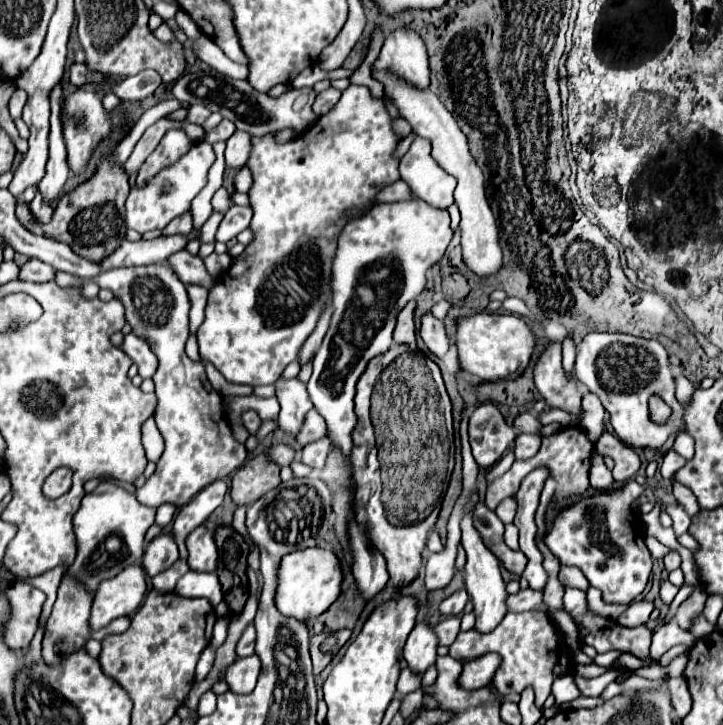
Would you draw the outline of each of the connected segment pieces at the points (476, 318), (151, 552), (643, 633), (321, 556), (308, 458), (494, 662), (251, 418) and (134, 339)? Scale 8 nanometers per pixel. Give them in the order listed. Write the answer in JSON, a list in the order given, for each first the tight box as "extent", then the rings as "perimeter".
[{"extent":[455,313,535,381],"perimeter":[[[477,313],[457,323],[455,345],[459,351],[459,363],[463,371],[477,375],[485,381],[505,381],[523,375],[523,371],[531,363],[531,357],[535,353],[535,335],[521,317],[509,313]]]},{"extent":[143,533,179,577],"perimeter":[[[161,533],[147,545],[143,555],[143,567],[149,577],[155,577],[159,571],[171,567],[177,559],[179,559],[179,551],[173,535]]]},{"extent":[563,589,653,661],"perimeter":[[[565,589],[565,595],[563,595],[563,605],[565,605],[565,611],[573,617],[575,625],[577,625],[577,631],[579,631],[579,639],[591,647],[595,647],[597,653],[607,653],[607,651],[621,651],[621,653],[631,653],[635,655],[637,659],[641,661],[651,661],[651,655],[649,655],[649,647],[651,647],[651,639],[653,639],[653,631],[645,625],[641,627],[623,627],[619,623],[615,623],[613,619],[609,617],[601,617],[597,613],[593,613],[589,607],[587,607],[587,601],[585,601],[585,591],[579,591],[579,589]]]},{"extent":[275,549,341,621],"perimeter":[[[303,549],[289,553],[279,565],[279,587],[275,595],[277,609],[287,617],[297,617],[299,621],[319,617],[325,613],[341,595],[341,563],[331,549]]]},{"extent":[301,437,329,469],"perimeter":[[[325,437],[323,441],[315,441],[315,443],[309,443],[303,447],[303,453],[301,453],[301,461],[313,469],[323,469],[325,461],[327,461],[327,453],[329,453],[329,439]]]},{"extent":[459,653,499,689],"perimeter":[[[487,653],[483,657],[471,659],[469,663],[463,665],[463,673],[459,683],[465,689],[479,689],[491,683],[491,677],[495,675],[495,669],[499,669],[499,655],[497,653]]]},{"extent":[243,411,261,435],"perimeter":[[[253,411],[243,413],[243,421],[245,421],[245,427],[247,427],[247,431],[249,431],[251,435],[257,435],[257,433],[259,433],[259,429],[261,429],[261,421],[259,421],[257,413],[253,413]]]},{"extent":[121,333,157,374],"perimeter":[[[129,333],[125,335],[125,341],[121,349],[133,359],[133,363],[138,367],[139,374],[154,374],[157,369],[157,357],[149,349],[147,341],[141,341],[137,335]]]}]

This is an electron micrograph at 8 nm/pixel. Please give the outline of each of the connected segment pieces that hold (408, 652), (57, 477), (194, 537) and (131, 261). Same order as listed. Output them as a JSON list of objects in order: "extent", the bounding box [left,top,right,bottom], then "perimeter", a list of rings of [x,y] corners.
[{"extent":[403,621,439,671],"perimeter":[[[421,621],[411,631],[403,649],[403,657],[411,669],[427,671],[427,667],[433,665],[437,659],[437,647],[439,647],[439,637],[435,637],[433,625]]]},{"extent":[43,467,71,499],"perimeter":[[[67,467],[55,469],[43,483],[43,493],[49,499],[57,499],[63,493],[67,493],[69,489],[71,489],[71,469],[67,469]]]},{"extent":[187,525,217,573],"perimeter":[[[199,525],[187,537],[189,549],[189,569],[195,573],[211,573],[217,567],[217,547],[213,541],[213,533]]]},{"extent":[101,231,199,269],"perimeter":[[[191,231],[185,237],[157,237],[151,241],[123,241],[115,253],[109,257],[103,257],[101,269],[117,269],[117,267],[133,267],[133,265],[151,265],[159,261],[167,261],[169,255],[181,251],[189,237],[199,237],[199,231]]]}]

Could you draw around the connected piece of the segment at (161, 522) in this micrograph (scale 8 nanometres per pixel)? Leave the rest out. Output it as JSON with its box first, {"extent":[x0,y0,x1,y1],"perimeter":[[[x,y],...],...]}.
{"extent":[155,505,175,527],"perimeter":[[[161,505],[157,509],[157,519],[155,519],[155,525],[159,527],[169,527],[169,523],[173,521],[173,515],[175,515],[175,507],[173,505]]]}

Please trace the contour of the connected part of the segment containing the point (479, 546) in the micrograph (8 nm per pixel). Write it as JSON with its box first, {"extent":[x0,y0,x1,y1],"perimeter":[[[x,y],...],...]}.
{"extent":[461,493,509,633],"perimeter":[[[473,493],[473,497],[471,497],[471,507],[469,507],[469,511],[465,513],[465,517],[463,517],[463,521],[461,521],[461,531],[463,531],[463,537],[461,537],[461,543],[463,543],[463,547],[465,547],[465,551],[467,551],[467,565],[465,565],[465,587],[467,587],[467,593],[469,593],[469,597],[471,597],[471,601],[473,601],[473,613],[475,613],[475,617],[477,617],[477,623],[475,623],[475,629],[479,629],[479,633],[491,633],[491,629],[495,629],[495,625],[499,625],[499,621],[503,621],[503,617],[507,615],[507,611],[509,611],[509,607],[507,607],[507,597],[509,597],[509,593],[507,593],[507,589],[505,589],[505,583],[503,583],[503,577],[501,577],[501,569],[499,569],[499,561],[495,559],[495,555],[483,545],[483,541],[481,541],[481,537],[479,537],[479,533],[475,531],[475,527],[471,525],[471,509],[473,509],[473,505],[475,505],[475,501],[477,501],[477,493]]]}

